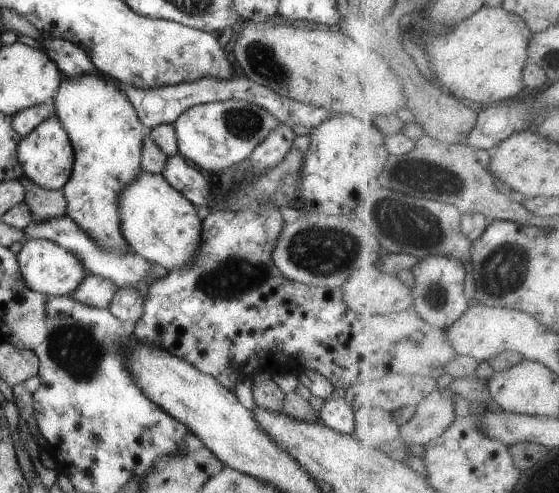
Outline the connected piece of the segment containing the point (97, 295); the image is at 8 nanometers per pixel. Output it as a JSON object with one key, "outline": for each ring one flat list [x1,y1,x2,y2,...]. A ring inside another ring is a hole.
{"outline":[[88,274,79,283,79,287,71,293,71,297,79,303,85,303,91,307,108,308,111,299,118,291,115,283,109,279,103,279,99,275]]}

